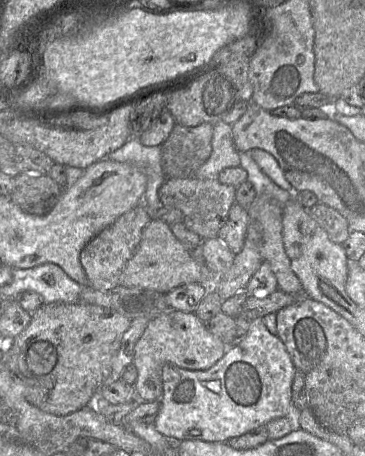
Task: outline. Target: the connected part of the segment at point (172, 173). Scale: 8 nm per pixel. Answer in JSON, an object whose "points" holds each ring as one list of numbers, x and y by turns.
{"points":[[175,124,161,144,161,165,166,179,185,178,204,164,212,151,213,124,188,127]]}

